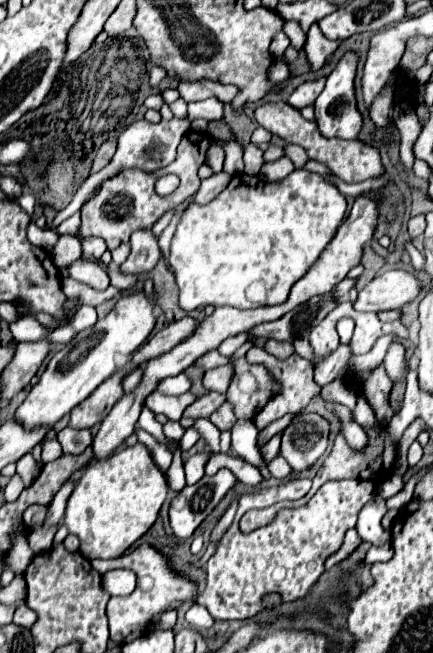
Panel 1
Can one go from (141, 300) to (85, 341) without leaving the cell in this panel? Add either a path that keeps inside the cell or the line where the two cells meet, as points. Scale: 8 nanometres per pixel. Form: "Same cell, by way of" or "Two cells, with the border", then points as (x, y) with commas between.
Same cell, by way of (112, 324), (96, 334)

